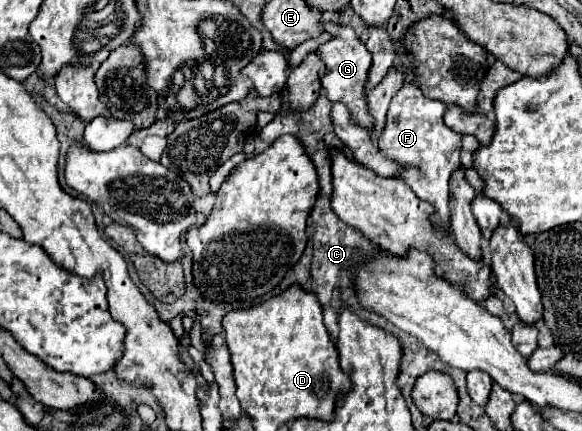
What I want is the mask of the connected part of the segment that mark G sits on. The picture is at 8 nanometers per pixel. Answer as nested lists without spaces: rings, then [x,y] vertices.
[[[324,23],[324,29],[328,33],[332,33],[334,39],[324,43],[318,49],[318,55],[326,63],[326,75],[322,75],[322,89],[326,91],[326,97],[330,101],[344,103],[350,109],[350,113],[352,113],[352,117],[358,125],[372,131],[374,129],[374,117],[370,115],[370,109],[368,109],[368,103],[366,103],[366,81],[368,81],[368,71],[370,71],[370,65],[372,65],[372,55],[366,49],[364,41],[354,33],[352,27]]]

